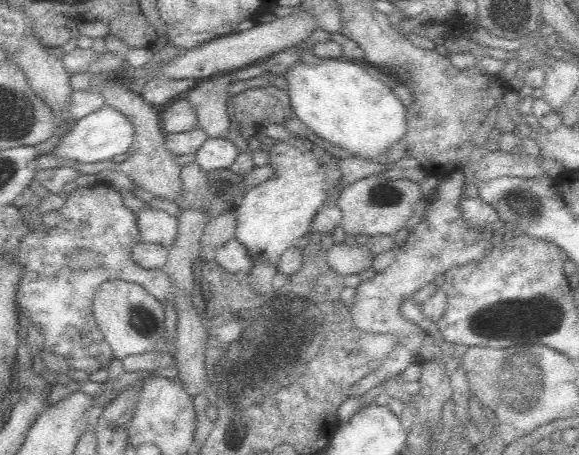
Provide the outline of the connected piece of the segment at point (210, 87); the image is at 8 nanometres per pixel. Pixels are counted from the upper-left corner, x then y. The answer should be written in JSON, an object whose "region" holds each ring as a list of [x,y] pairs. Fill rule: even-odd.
{"region":[[[224,73],[196,84],[196,89],[191,89],[186,95],[197,115],[196,127],[204,130],[208,138],[230,138],[226,103],[230,97],[228,87],[231,83],[230,73]]]}

